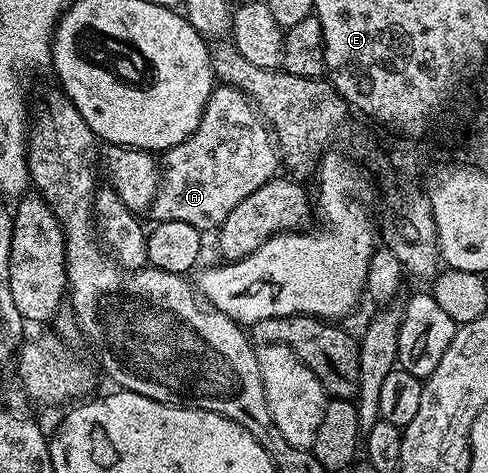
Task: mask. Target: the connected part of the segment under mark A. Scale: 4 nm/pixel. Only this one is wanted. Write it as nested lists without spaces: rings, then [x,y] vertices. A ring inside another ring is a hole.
[[[216,84],[201,123],[189,139],[161,157],[159,190],[149,210],[156,222],[181,220],[200,231],[218,230],[226,216],[281,169],[274,136],[251,99],[232,85]]]

